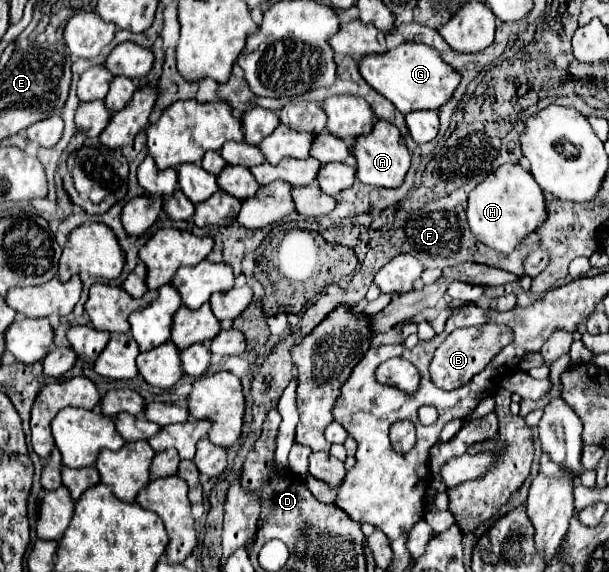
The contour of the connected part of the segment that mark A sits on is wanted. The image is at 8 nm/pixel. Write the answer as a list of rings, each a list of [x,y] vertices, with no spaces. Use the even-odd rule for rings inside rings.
[[[376,121],[372,133],[358,137],[352,155],[356,157],[356,177],[372,187],[384,187],[384,189],[396,189],[404,183],[404,177],[410,169],[410,153],[408,147],[402,143],[400,131],[396,125],[386,121]]]

